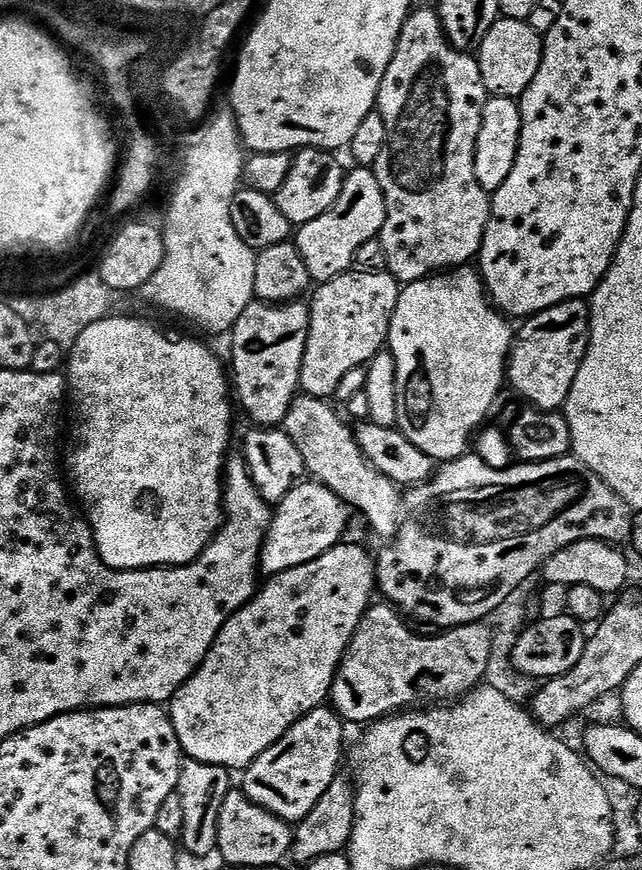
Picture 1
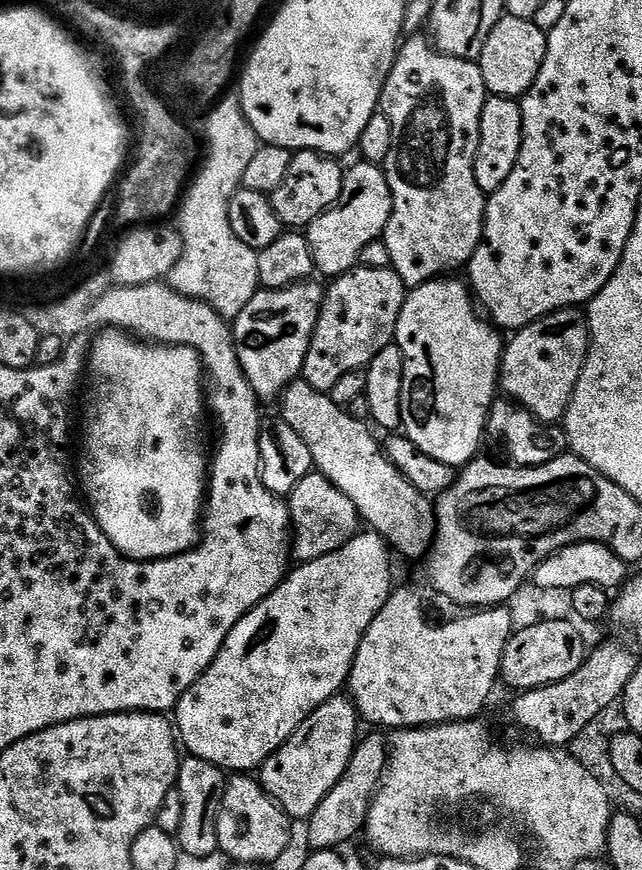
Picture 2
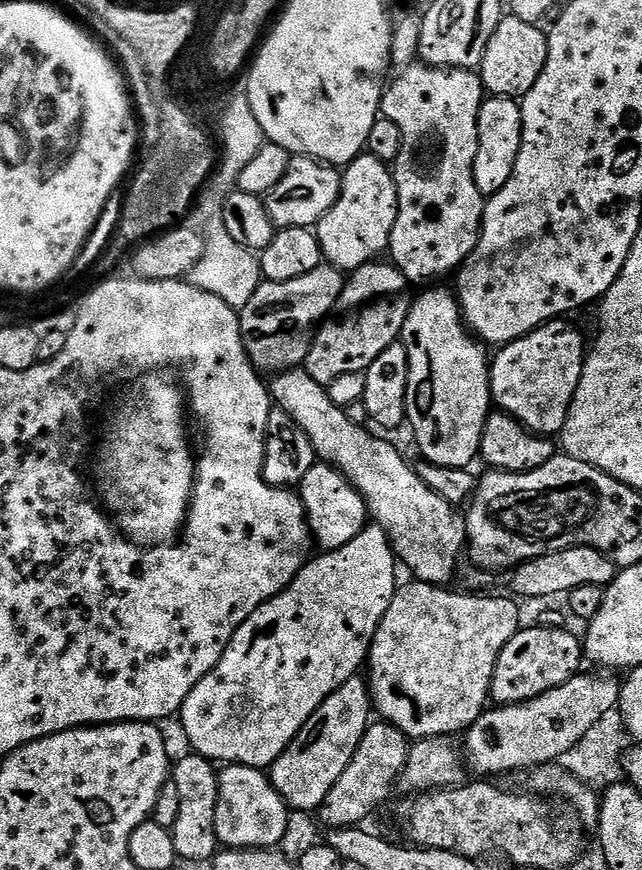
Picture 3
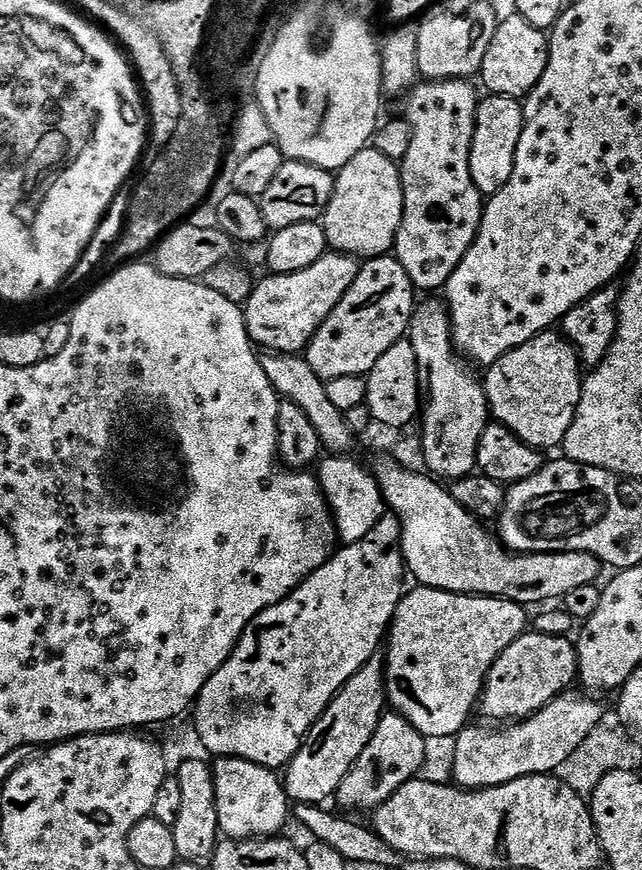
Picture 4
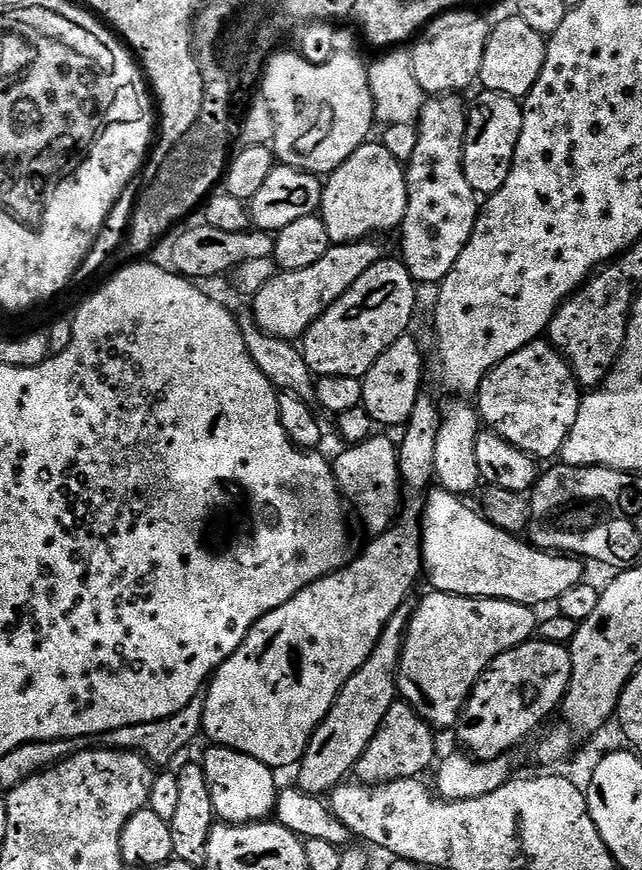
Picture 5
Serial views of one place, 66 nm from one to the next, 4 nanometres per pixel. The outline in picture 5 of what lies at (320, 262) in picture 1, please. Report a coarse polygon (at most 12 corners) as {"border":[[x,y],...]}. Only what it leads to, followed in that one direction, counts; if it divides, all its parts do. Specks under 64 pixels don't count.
{"border":[[365,142],[323,181],[333,244],[399,229],[405,165]]}

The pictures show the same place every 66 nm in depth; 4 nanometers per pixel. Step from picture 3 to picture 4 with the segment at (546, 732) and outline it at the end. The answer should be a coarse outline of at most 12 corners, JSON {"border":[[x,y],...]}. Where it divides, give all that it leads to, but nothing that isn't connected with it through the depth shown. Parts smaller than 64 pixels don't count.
{"border":[[569,690],[534,715],[454,737],[461,788],[546,776],[598,726]]}

